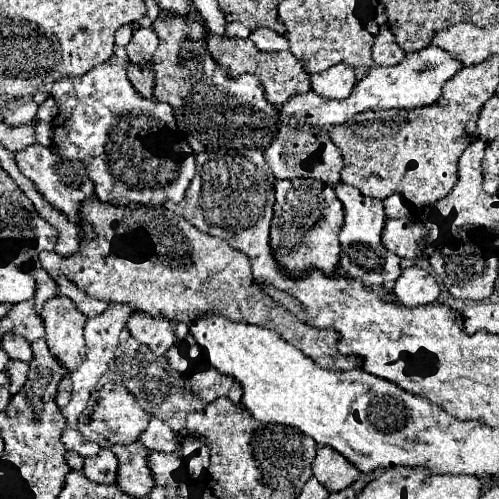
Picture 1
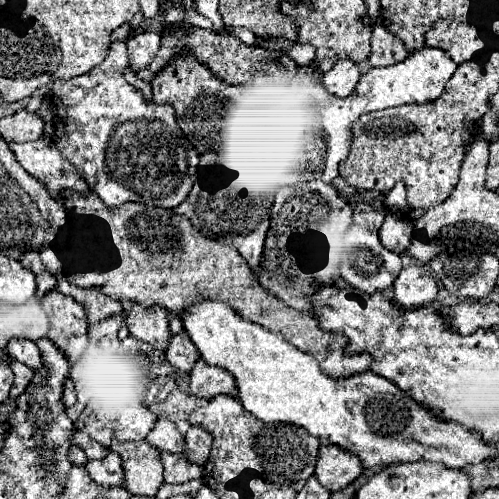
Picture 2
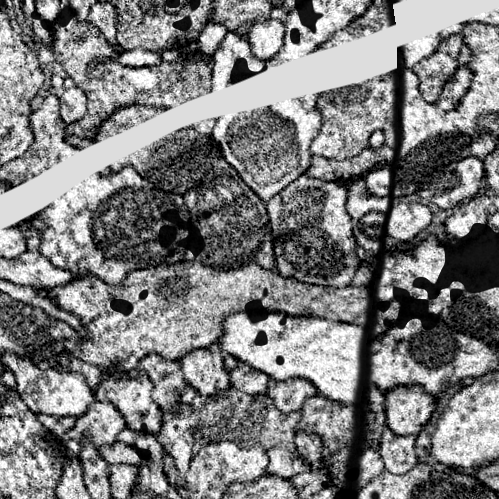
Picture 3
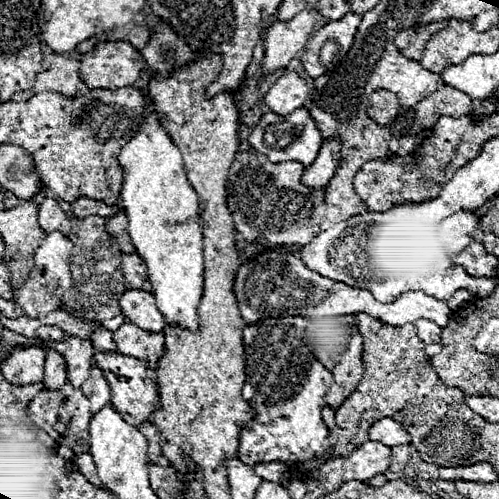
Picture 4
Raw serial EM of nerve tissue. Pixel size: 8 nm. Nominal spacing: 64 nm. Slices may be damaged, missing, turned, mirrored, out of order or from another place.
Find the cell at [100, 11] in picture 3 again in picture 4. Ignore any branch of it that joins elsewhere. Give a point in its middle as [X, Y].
[490, 409]

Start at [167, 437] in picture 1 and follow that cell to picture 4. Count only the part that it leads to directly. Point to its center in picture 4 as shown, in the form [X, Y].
[50, 218]

